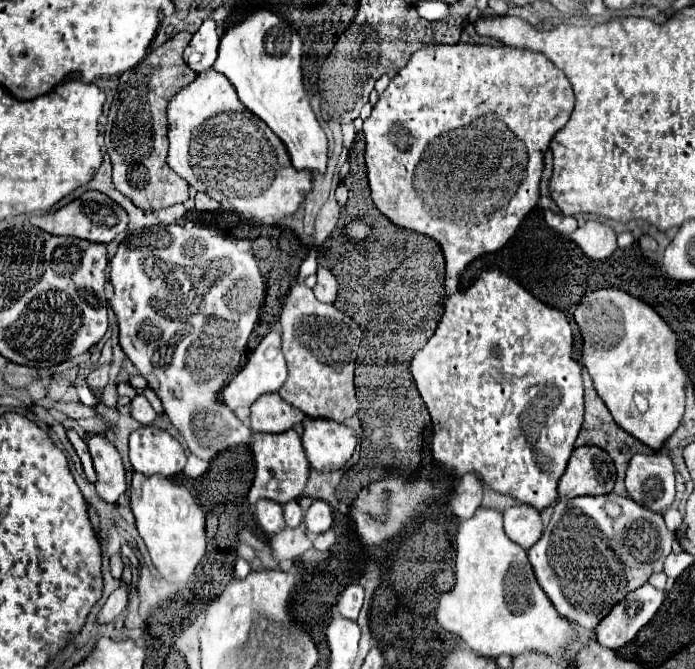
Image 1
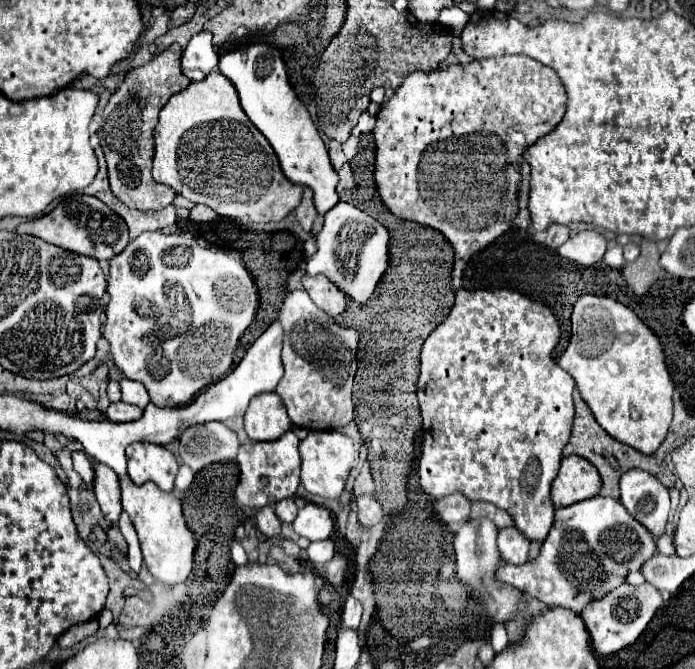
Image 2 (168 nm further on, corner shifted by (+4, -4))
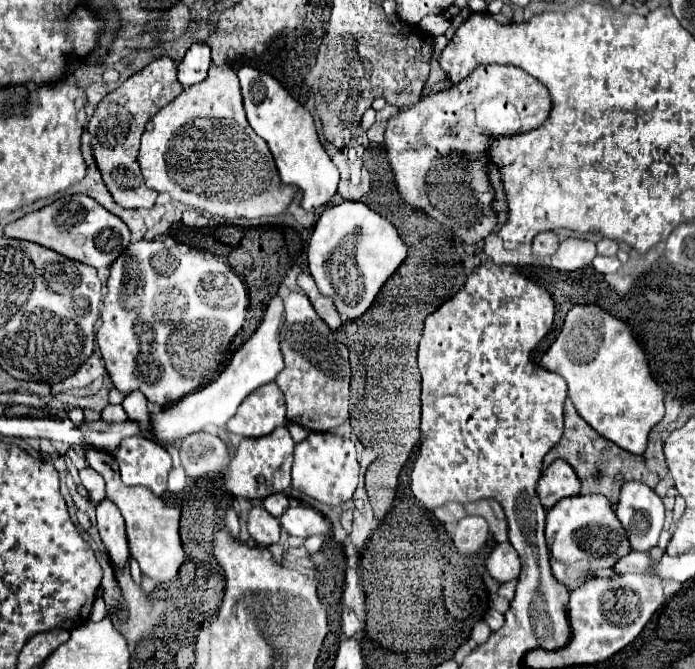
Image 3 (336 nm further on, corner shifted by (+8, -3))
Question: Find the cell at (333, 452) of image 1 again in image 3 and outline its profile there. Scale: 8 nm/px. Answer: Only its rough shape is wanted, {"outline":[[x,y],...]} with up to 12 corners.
{"outline":[[310,431],[294,447],[292,489],[348,501],[360,465],[350,439]]}

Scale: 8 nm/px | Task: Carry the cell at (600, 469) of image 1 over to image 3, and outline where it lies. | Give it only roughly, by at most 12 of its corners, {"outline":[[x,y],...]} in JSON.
{"outline":[[556,459],[538,481],[546,509],[580,493],[576,471]]}

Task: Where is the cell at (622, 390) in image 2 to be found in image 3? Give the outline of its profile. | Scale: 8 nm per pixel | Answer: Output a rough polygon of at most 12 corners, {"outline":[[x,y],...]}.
{"outline":[[574,305],[540,365],[634,455],[664,391],[624,321]]}

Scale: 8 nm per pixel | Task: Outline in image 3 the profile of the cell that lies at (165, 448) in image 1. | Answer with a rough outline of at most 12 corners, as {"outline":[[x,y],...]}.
{"outline":[[124,439],[116,461],[126,485],[166,491],[172,459],[156,441]]}

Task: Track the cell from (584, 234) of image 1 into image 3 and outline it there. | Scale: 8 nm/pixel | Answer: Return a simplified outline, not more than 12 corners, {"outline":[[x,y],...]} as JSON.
{"outline":[[568,237],[552,255],[552,267],[575,271],[590,266],[596,243]]}

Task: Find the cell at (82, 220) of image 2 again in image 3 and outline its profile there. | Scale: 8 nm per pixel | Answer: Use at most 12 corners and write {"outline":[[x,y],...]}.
{"outline":[[66,195],[8,223],[96,269],[130,243],[124,221],[88,195]]}

